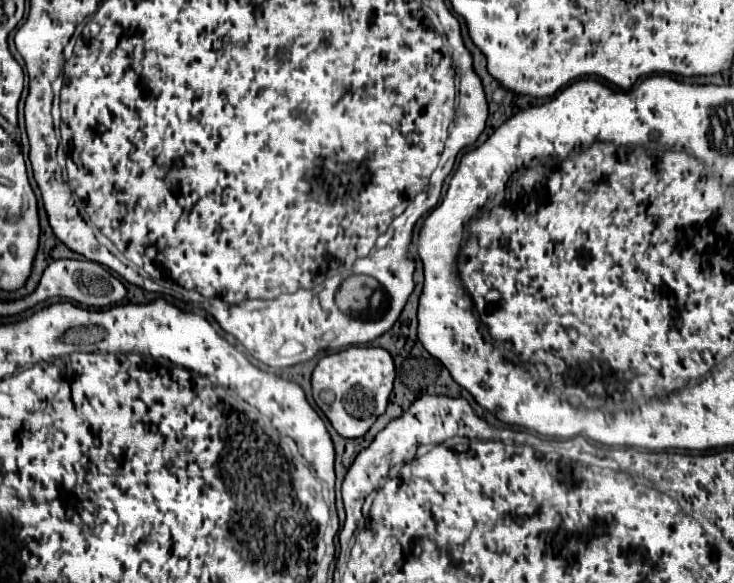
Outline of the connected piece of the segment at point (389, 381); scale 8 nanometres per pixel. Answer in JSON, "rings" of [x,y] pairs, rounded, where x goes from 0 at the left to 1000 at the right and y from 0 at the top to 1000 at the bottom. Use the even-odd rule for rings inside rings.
{"rings":[[[474,595],[460,605],[441,609],[425,640],[425,671],[433,698],[450,719],[452,732],[474,753],[493,750],[512,715],[526,705],[529,681],[540,650],[540,630],[531,605],[520,595]],[[439,674],[452,674],[455,684],[444,691]]]}

